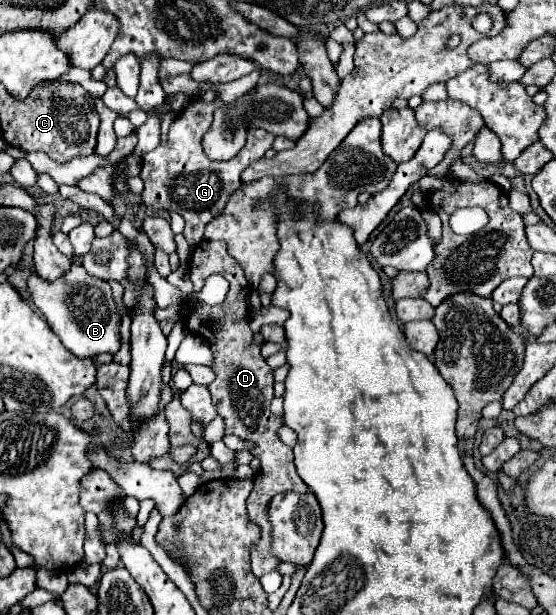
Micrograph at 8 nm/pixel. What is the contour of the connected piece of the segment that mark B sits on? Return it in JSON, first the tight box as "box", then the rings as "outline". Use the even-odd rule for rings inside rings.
{"box":[29,263,121,359],"outline":[[[73,263],[71,271],[57,281],[45,281],[33,275],[29,281],[29,291],[35,307],[47,317],[51,329],[63,341],[63,345],[77,357],[85,359],[97,353],[117,353],[121,347],[121,315],[113,299],[107,281],[91,277],[81,265]],[[111,309],[111,315],[109,315]]]}

